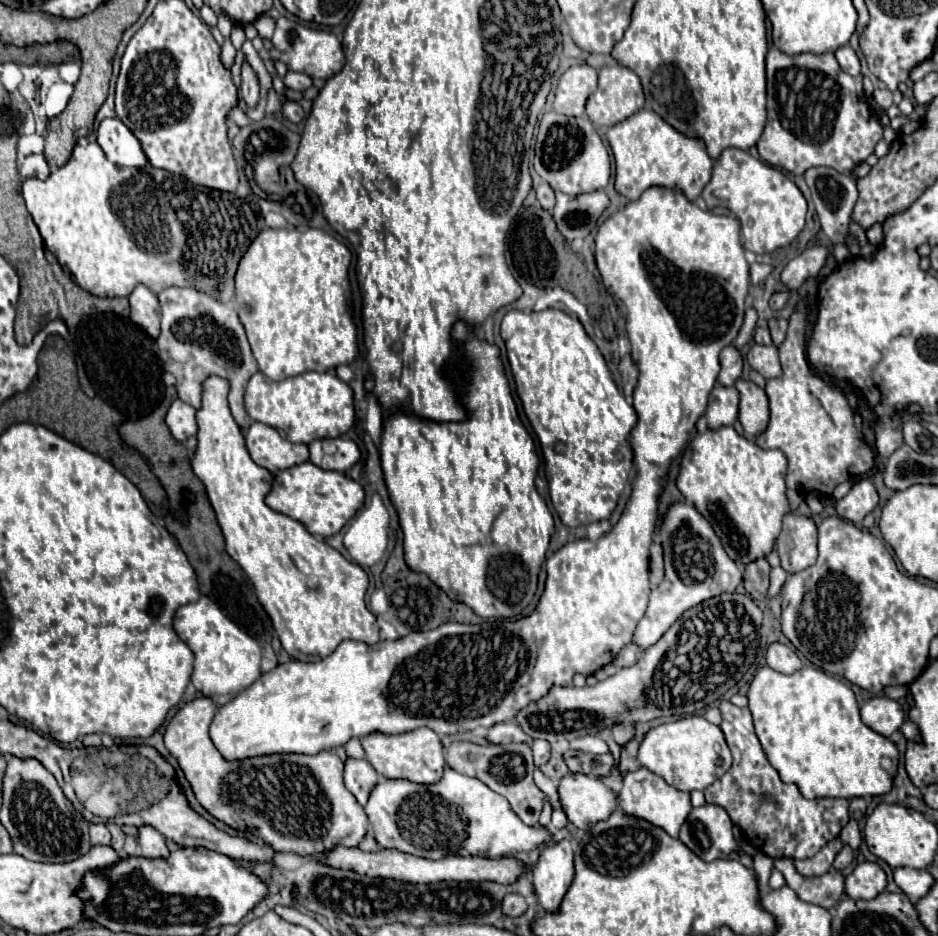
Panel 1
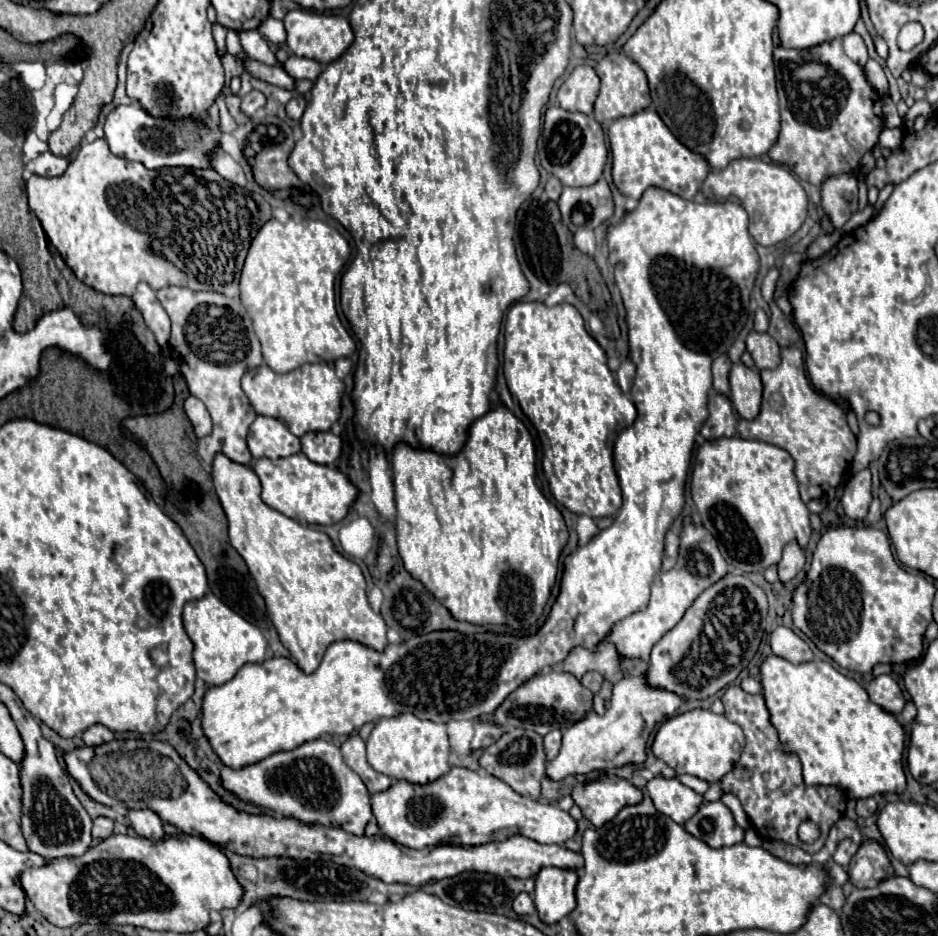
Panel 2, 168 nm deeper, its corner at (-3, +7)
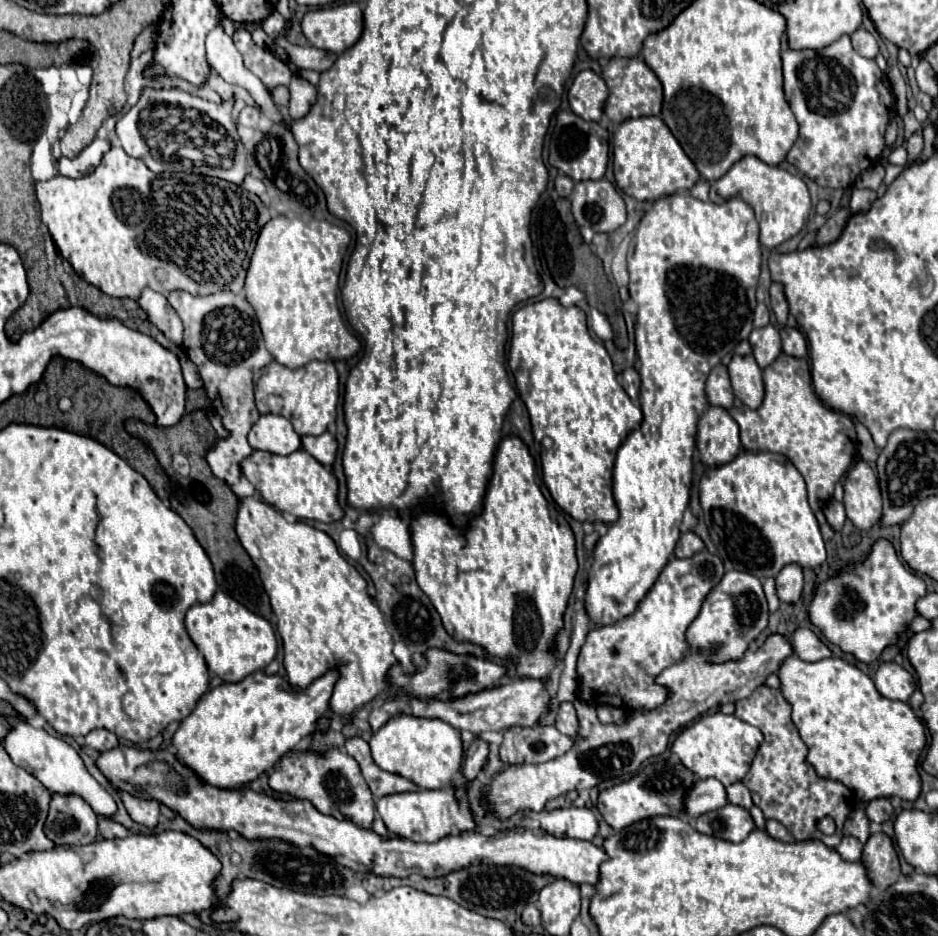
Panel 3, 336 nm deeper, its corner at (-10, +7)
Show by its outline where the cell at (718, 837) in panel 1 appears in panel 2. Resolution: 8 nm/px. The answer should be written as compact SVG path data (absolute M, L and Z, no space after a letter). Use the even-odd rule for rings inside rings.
M722 801L700 805L698 813L684 823L684 829L692 833L696 839L702 839L704 843L708 843L710 847L730 847L744 841L744 829L740 829L740 825L734 821L732 811Z

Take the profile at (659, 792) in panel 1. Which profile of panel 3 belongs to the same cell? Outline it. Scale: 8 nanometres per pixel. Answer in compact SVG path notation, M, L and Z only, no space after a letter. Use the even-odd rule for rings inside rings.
M695 779L695 785L685 793L683 809L689 819L727 805L725 787L717 779Z

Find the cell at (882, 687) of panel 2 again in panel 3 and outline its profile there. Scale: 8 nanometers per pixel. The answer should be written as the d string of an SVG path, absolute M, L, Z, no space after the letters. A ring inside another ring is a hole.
M883 663L875 673L875 687L887 699L907 701L915 691L913 677L897 663Z

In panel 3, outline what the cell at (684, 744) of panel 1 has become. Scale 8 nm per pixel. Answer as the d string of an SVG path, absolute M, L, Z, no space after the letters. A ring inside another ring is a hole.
M717 711L717 713L711 713L711 715L703 715L693 725L685 727L677 735L677 739L673 741L671 751L699 779L713 777L727 787L727 785L737 783L745 777L761 741L763 741L763 735L757 727L737 719L735 715L725 715L725 713Z

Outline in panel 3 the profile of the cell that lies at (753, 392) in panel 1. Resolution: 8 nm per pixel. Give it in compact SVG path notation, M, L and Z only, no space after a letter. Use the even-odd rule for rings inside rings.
M733 355L729 363L729 375L735 397L739 397L749 409L757 409L763 403L765 387L763 387L763 373L753 355L741 357Z

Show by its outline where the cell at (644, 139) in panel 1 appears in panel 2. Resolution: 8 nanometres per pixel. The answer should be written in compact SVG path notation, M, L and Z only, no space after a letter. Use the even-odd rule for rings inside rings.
M644 109L636 115L616 119L608 129L608 139L614 185L622 195L632 199L640 199L648 187L660 187L682 199L692 199L710 169L704 157L684 149L684 145L676 141L654 109Z

